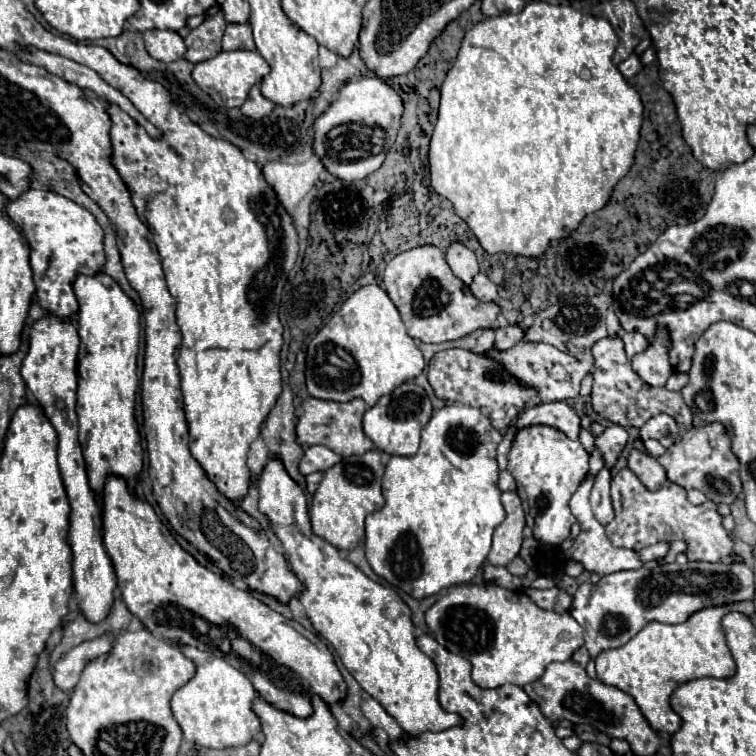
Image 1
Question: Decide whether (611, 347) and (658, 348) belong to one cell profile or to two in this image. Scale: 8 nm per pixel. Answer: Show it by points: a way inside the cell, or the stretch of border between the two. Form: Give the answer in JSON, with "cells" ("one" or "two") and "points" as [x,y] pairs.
{"cells":"two","points":[[630,360],[631,367],[640,375],[640,378],[644,382],[646,382],[646,384],[655,387],[665,387]]}

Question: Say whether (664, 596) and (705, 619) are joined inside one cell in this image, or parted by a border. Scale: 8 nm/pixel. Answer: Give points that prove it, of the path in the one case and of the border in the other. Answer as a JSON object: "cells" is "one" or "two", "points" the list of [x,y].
{"cells":"two","points":[[606,651],[621,648],[650,622],[656,621],[669,625],[683,624],[692,614],[704,608],[753,601]]}

